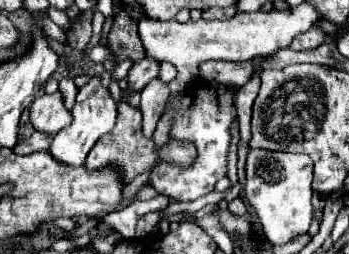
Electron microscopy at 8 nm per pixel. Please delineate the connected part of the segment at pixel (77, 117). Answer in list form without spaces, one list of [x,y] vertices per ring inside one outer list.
[[[94,75],[88,85],[80,87],[78,91],[78,97],[76,97],[76,103],[72,107],[72,123],[68,127],[64,127],[52,141],[50,145],[50,153],[52,157],[56,157],[58,161],[62,163],[68,163],[68,165],[80,165],[86,161],[86,155],[88,151],[92,149],[92,145],[102,137],[106,135],[108,131],[112,131],[114,123],[116,123],[116,103],[114,99],[110,97],[110,91],[102,85],[100,77]]]

